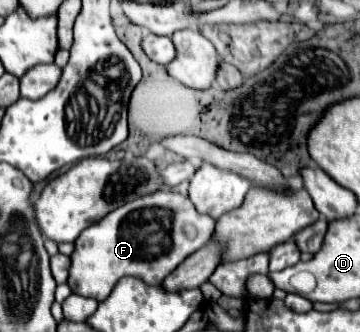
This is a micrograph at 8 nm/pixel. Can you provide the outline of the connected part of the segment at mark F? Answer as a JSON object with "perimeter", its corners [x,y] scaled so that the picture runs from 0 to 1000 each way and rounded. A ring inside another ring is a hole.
{"perimeter":[[[431,575],[297,642],[286,666],[242,684],[208,720],[186,858],[225,895],[292,907],[336,834],[386,834],[408,858],[442,858],[514,774],[575,738],[597,696],[597,660],[542,636],[525,593],[481,575]]]}

